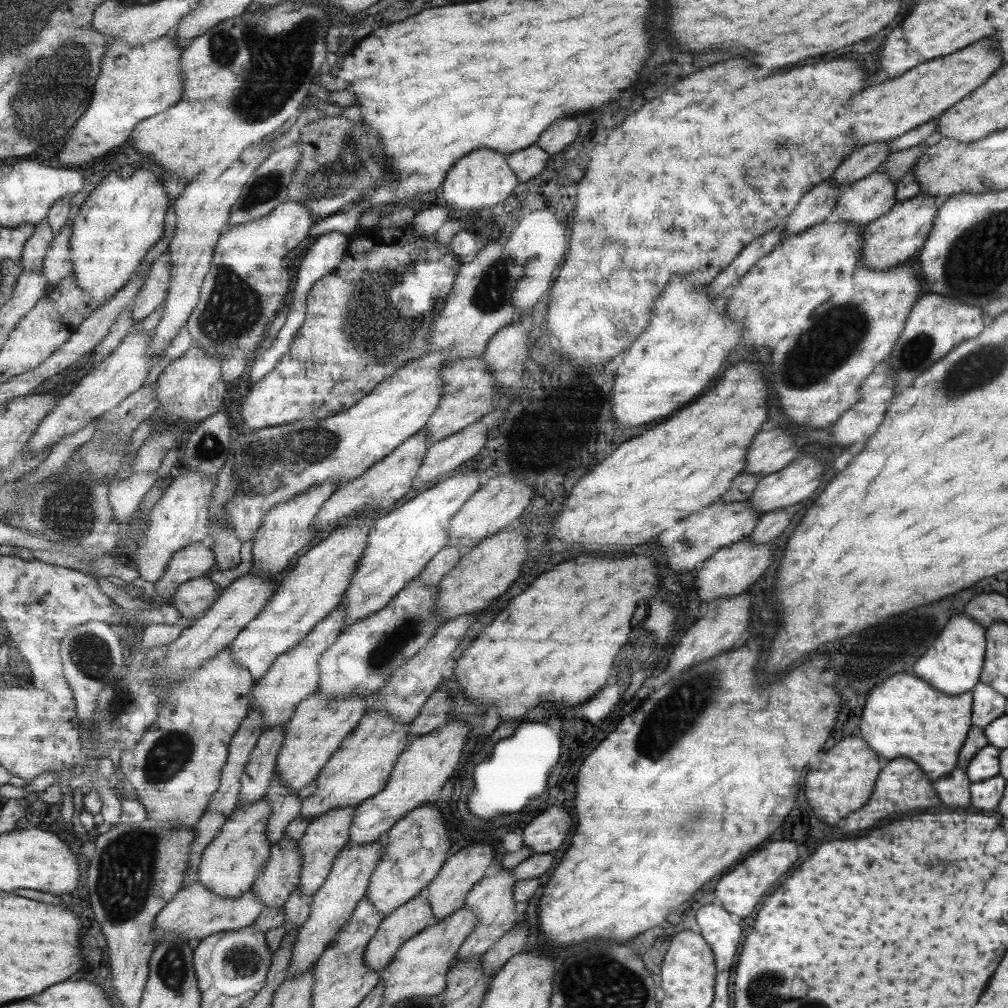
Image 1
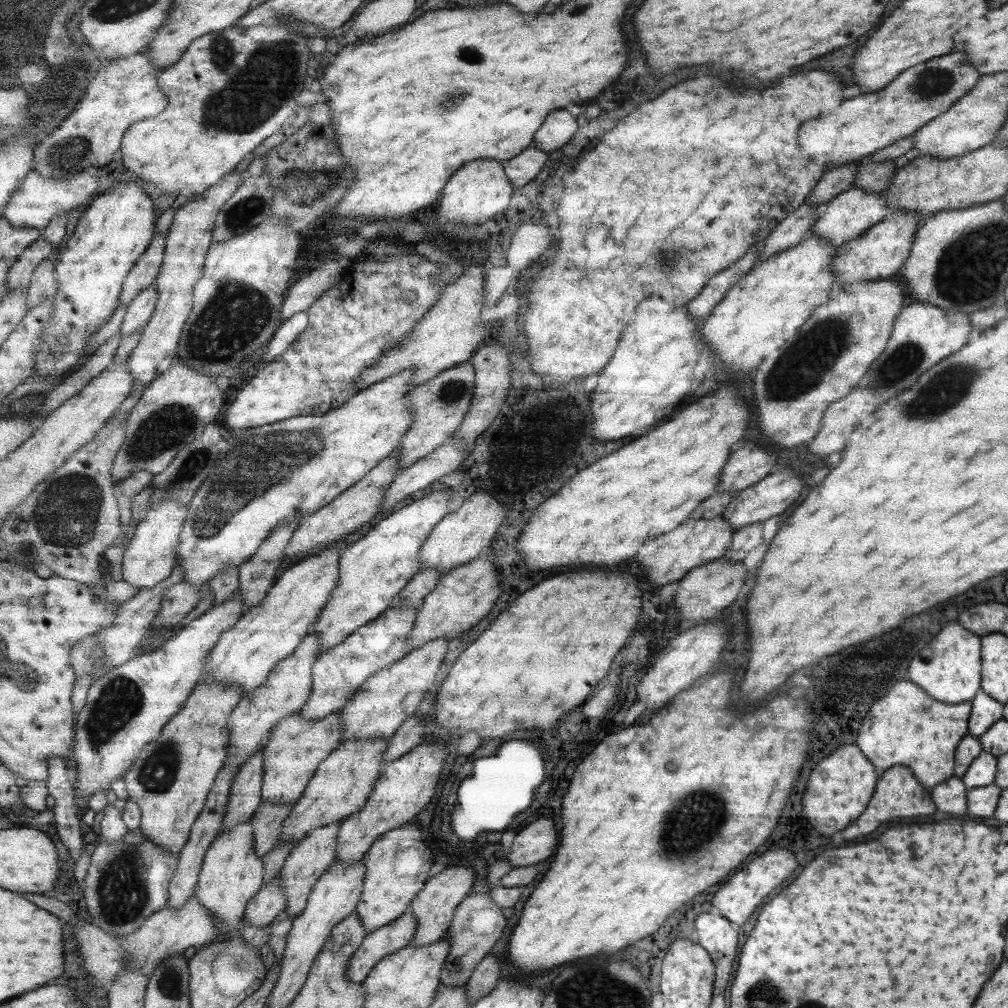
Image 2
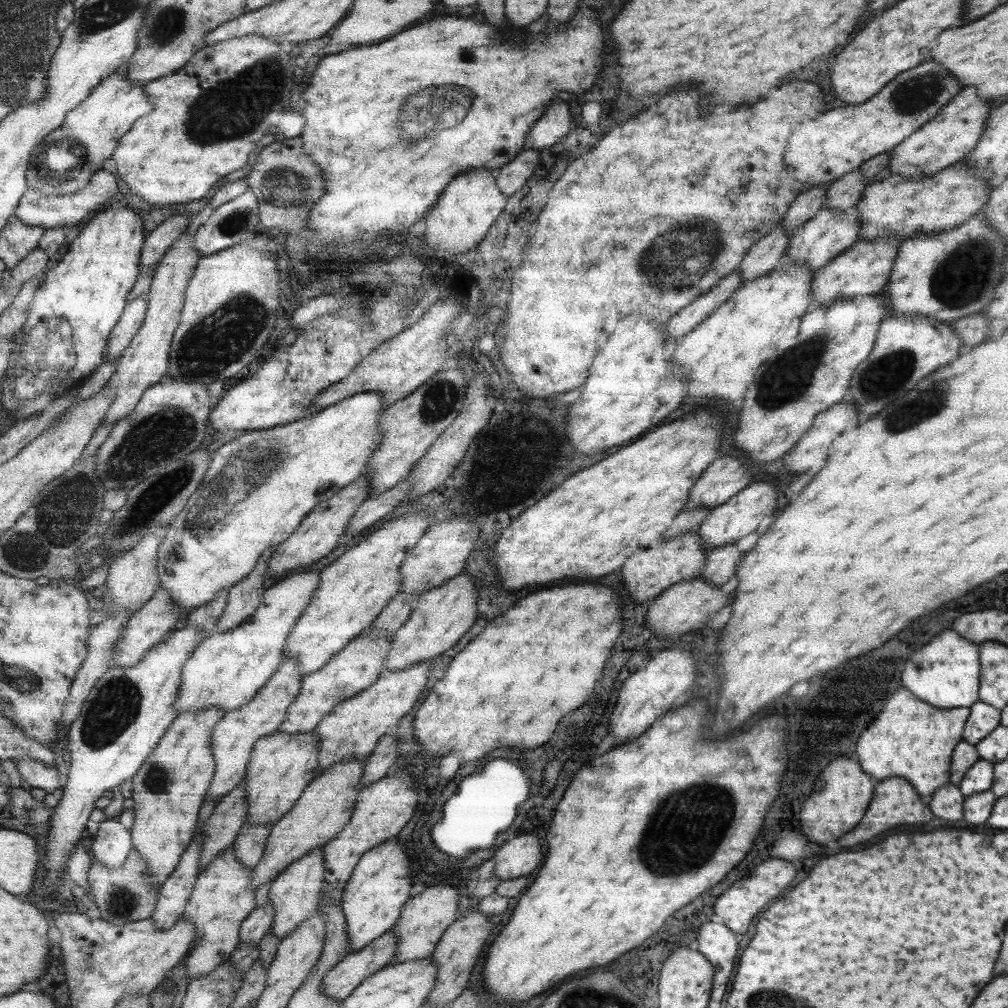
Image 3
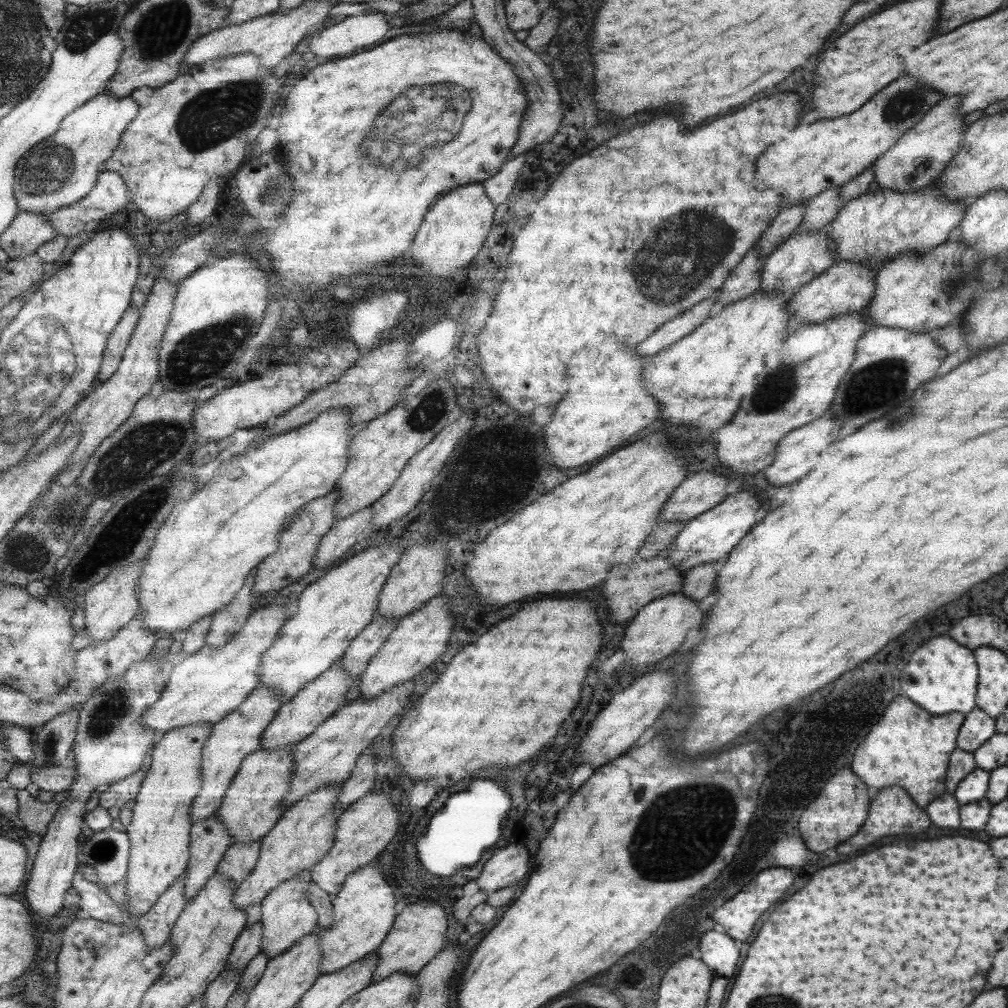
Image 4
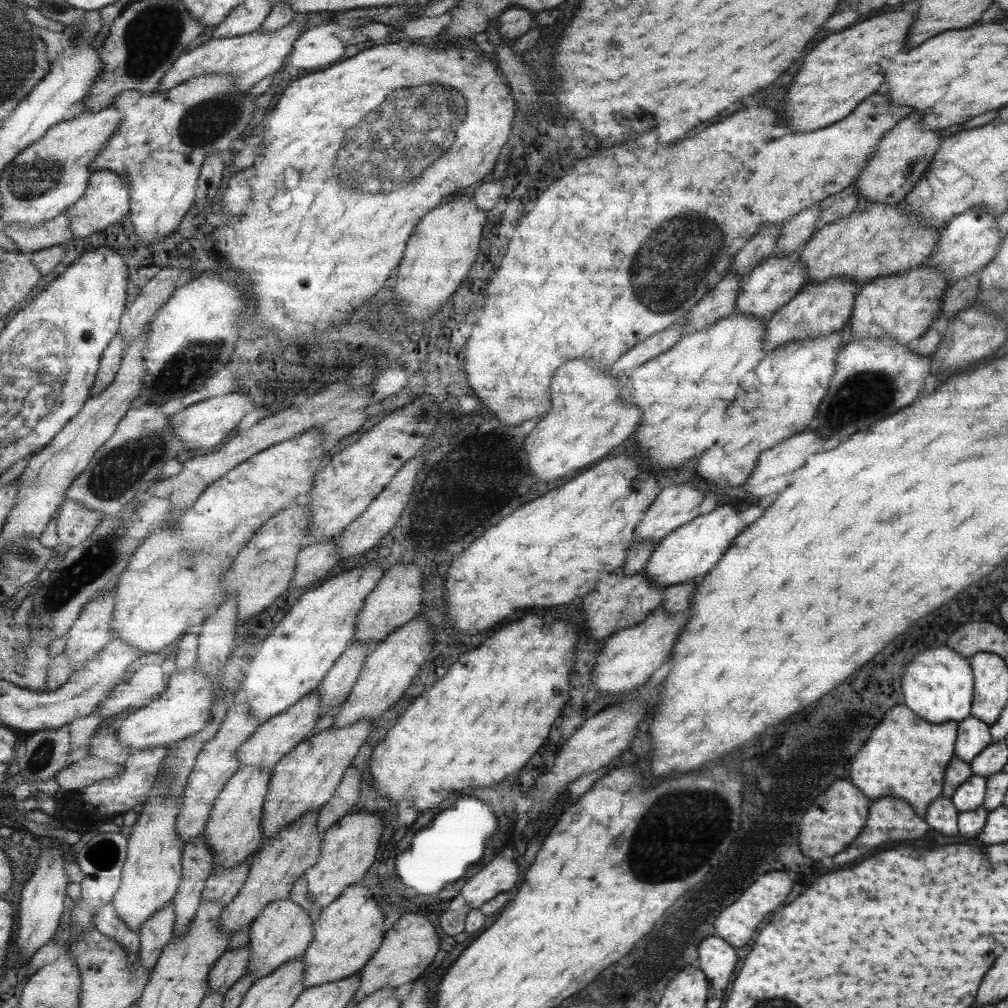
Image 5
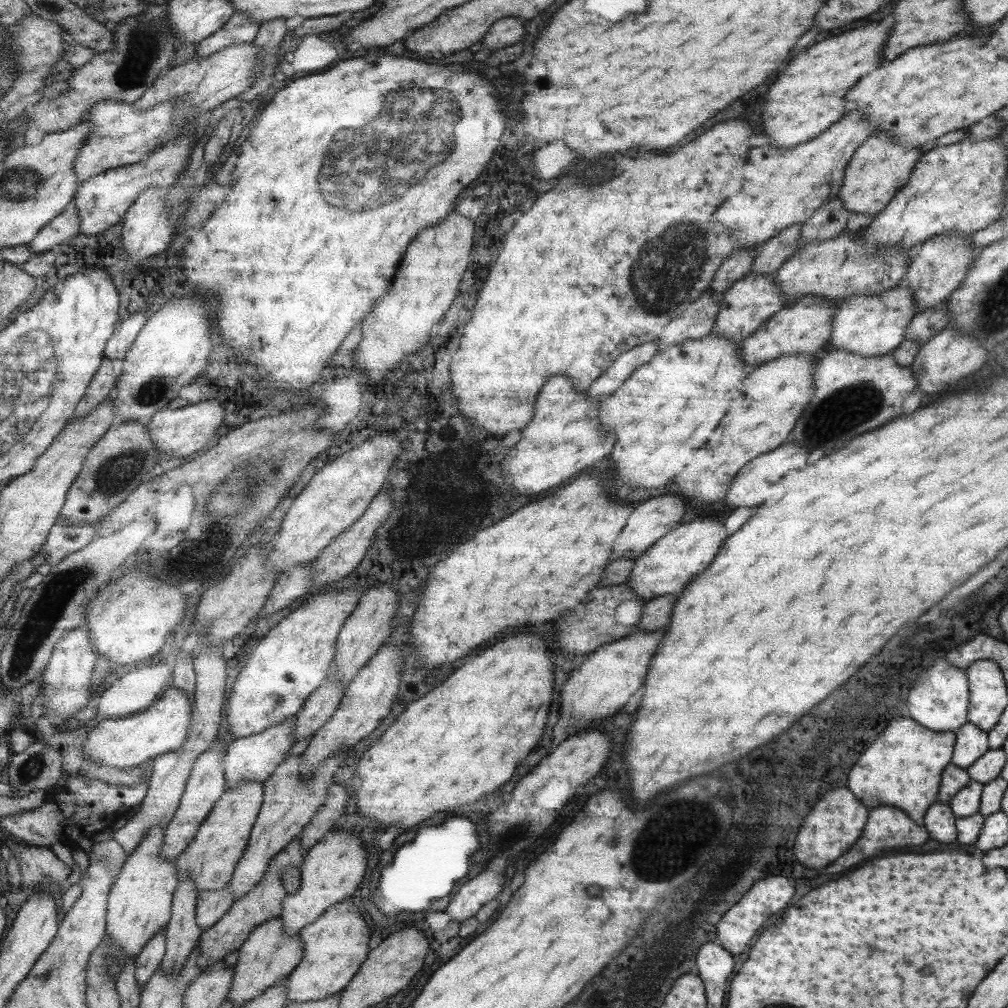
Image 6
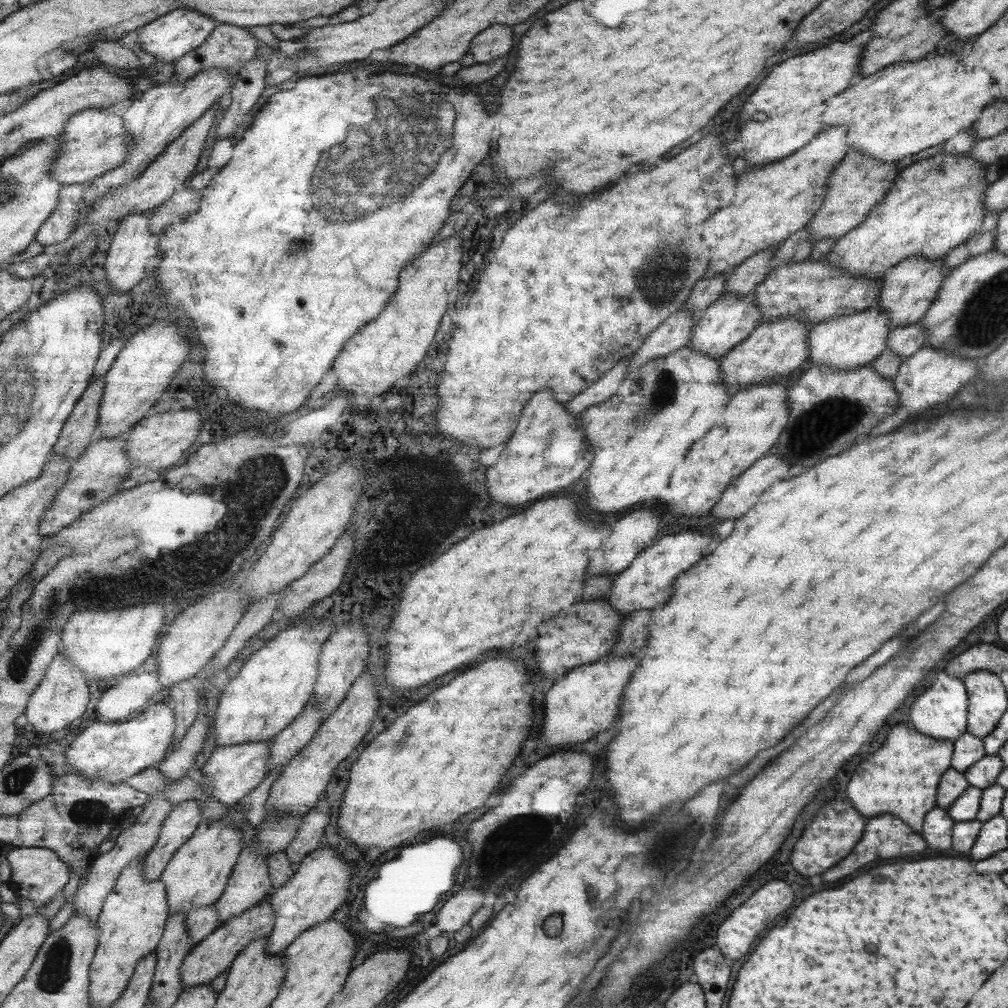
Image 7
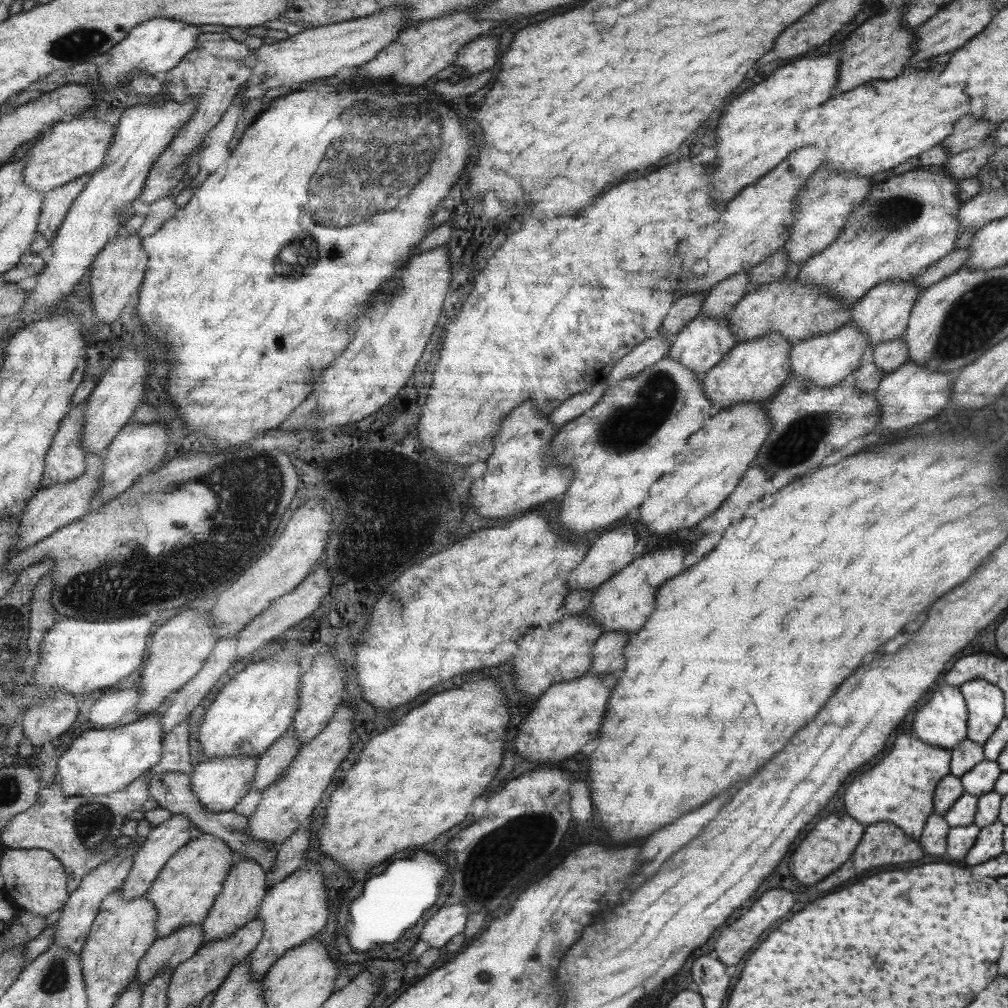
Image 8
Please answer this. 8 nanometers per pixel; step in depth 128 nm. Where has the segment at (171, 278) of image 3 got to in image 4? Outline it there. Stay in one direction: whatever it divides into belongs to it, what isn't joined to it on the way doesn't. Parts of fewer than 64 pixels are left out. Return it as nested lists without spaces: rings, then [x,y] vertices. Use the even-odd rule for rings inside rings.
[[[157,276],[146,301],[141,306],[138,324],[134,328],[129,348],[124,354],[119,370],[108,381],[87,394],[70,414],[67,426],[57,443],[62,443],[68,436],[75,433],[83,433],[84,437],[79,443],[78,450],[70,458],[68,466],[79,464],[79,461],[89,462],[89,458],[94,455],[99,445],[131,418],[134,405],[149,393],[151,384],[158,381],[158,354],[164,332],[166,332],[168,322],[170,322],[178,285],[169,279]]]

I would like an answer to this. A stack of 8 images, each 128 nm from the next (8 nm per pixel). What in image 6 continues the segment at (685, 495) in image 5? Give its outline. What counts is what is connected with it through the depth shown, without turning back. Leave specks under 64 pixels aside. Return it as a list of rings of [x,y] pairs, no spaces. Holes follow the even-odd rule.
[[[667,493],[659,498],[651,498],[643,504],[639,504],[631,513],[631,522],[627,522],[627,530],[623,530],[623,538],[619,538],[619,546],[615,546],[613,560],[636,560],[644,550],[655,544],[664,534],[667,534],[678,526],[685,514],[685,498],[681,498],[676,493]]]

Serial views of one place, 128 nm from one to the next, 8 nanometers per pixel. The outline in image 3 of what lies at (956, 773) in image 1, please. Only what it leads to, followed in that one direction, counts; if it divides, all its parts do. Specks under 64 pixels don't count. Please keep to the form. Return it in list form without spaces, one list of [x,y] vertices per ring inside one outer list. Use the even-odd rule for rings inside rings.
[[[948,780],[945,785],[935,789],[933,796],[931,796],[931,812],[935,812],[937,818],[943,820],[959,820],[962,818],[962,806],[964,803],[964,796],[961,794],[958,786],[951,784]]]

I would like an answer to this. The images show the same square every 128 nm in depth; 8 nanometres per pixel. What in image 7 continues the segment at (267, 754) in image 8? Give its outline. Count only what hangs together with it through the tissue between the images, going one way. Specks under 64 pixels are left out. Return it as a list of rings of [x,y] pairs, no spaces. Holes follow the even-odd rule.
[[[310,701],[309,704],[285,727],[273,737],[268,754],[268,772],[275,766],[285,766],[286,762],[299,752],[320,727],[318,706]]]

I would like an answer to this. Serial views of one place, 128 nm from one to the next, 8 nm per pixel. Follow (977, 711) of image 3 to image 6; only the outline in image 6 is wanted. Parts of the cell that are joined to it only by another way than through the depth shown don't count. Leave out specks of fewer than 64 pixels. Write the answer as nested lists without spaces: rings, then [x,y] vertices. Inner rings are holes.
[[[967,722],[954,734],[956,739],[951,763],[959,768],[971,766],[988,749],[987,733],[974,724]]]

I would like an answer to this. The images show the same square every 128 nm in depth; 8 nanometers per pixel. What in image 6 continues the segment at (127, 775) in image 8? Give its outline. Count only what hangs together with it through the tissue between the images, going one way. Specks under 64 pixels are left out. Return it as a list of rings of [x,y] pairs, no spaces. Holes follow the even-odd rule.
[[[167,686],[158,700],[145,711],[117,720],[104,720],[89,735],[83,750],[93,761],[103,761],[117,768],[144,765],[147,760],[183,745],[190,734],[192,720],[191,700],[177,687]]]

